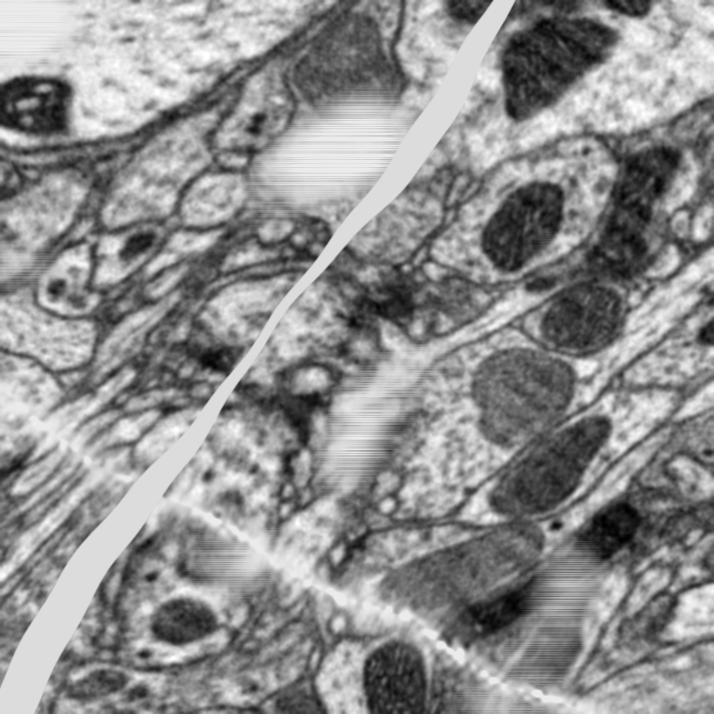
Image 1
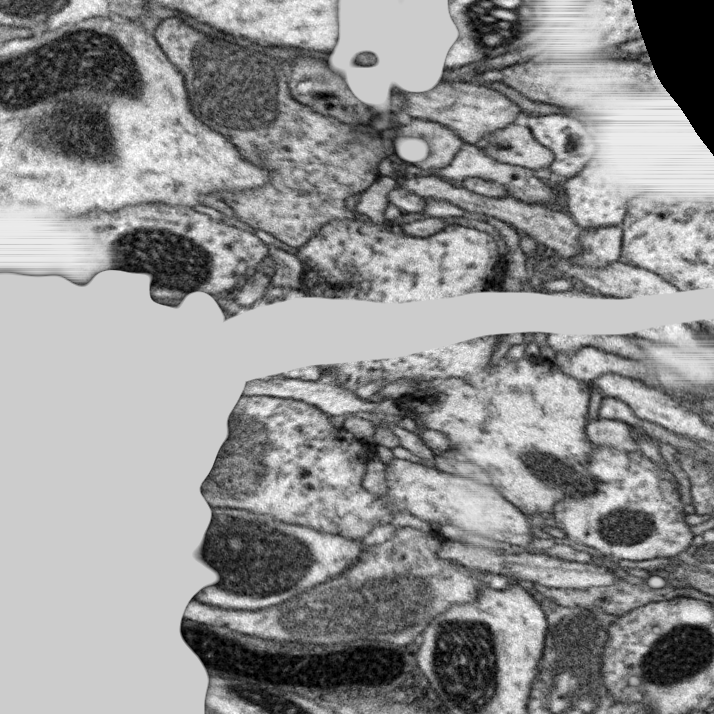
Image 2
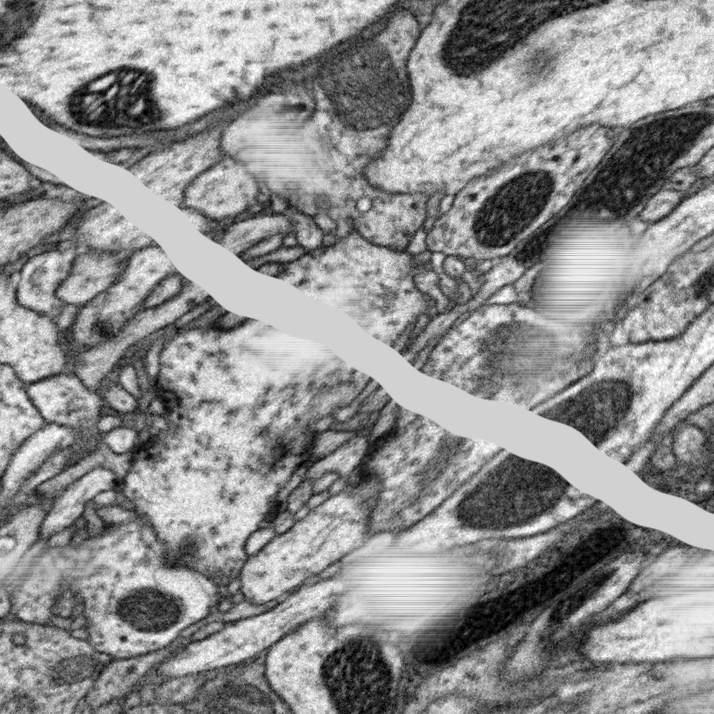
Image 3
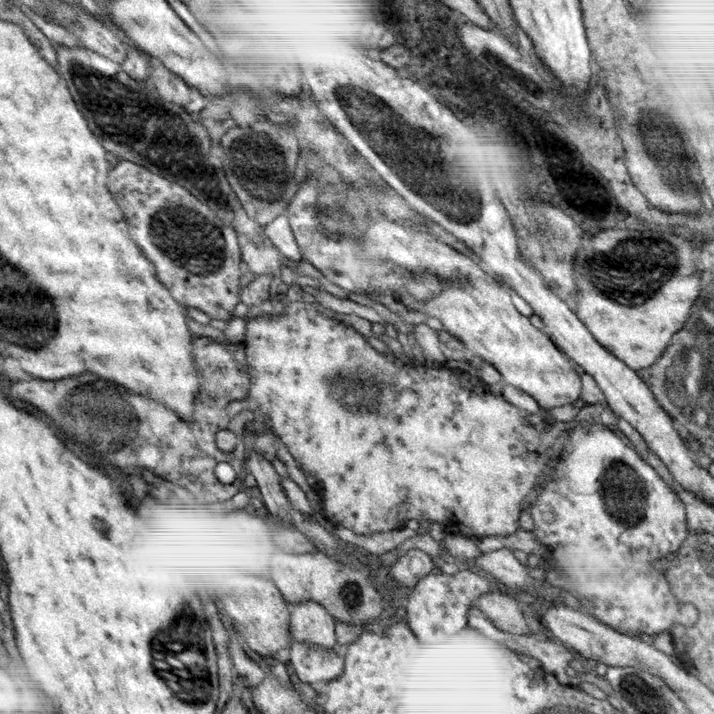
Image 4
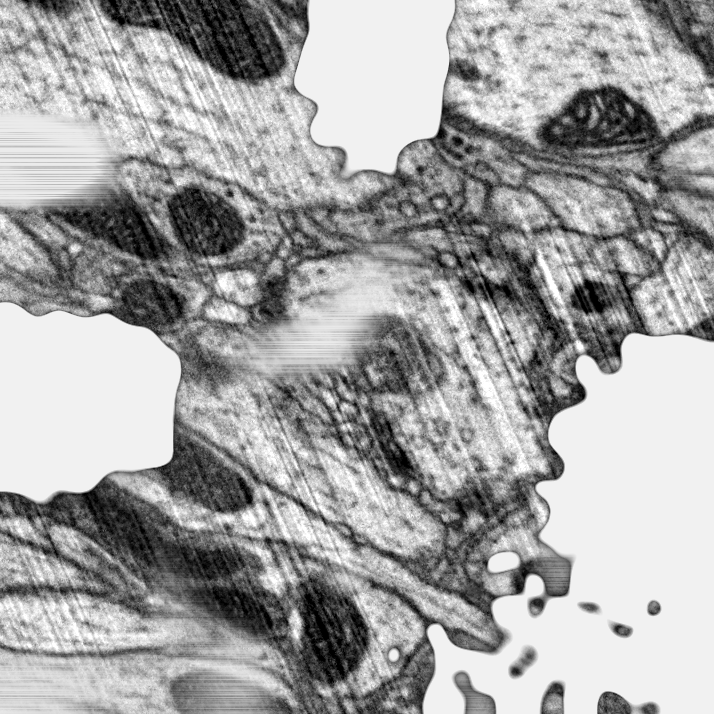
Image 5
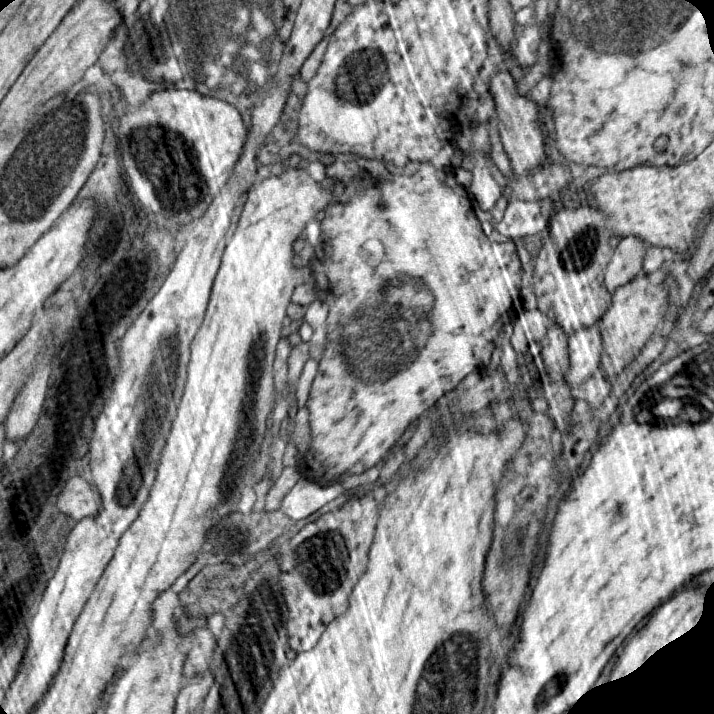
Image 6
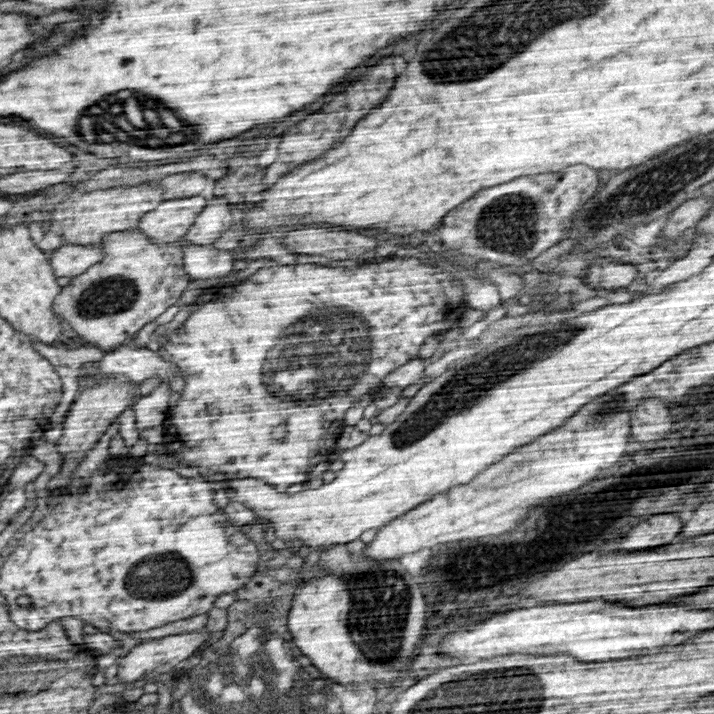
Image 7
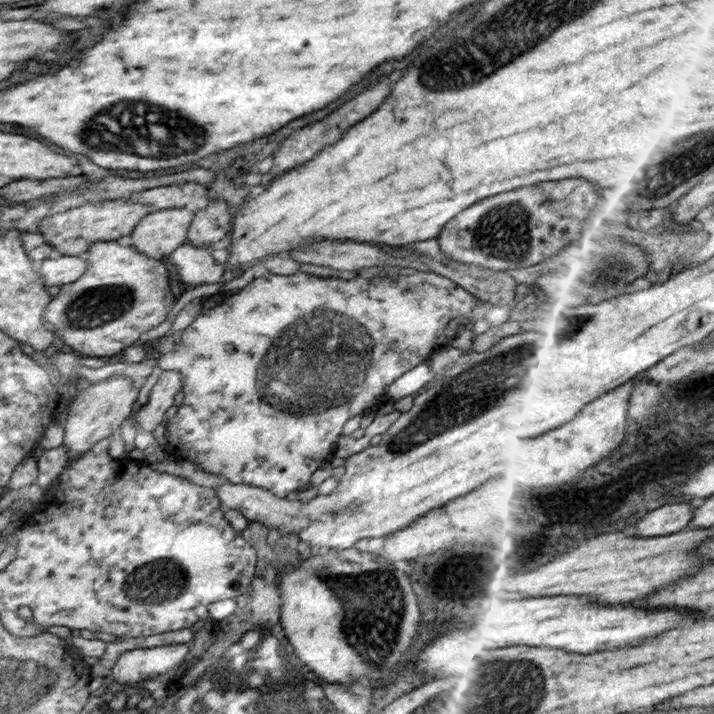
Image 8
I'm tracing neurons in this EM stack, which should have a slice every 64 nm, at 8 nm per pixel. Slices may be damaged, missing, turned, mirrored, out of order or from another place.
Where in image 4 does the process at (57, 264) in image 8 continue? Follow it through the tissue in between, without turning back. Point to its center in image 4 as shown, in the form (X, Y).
(311, 623)

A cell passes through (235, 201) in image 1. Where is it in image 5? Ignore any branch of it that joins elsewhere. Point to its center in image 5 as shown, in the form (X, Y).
(519, 208)

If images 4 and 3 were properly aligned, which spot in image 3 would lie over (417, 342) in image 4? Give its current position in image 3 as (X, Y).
(342, 451)

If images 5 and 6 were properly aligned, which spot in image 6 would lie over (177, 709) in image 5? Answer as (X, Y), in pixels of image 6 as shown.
(0, 195)

